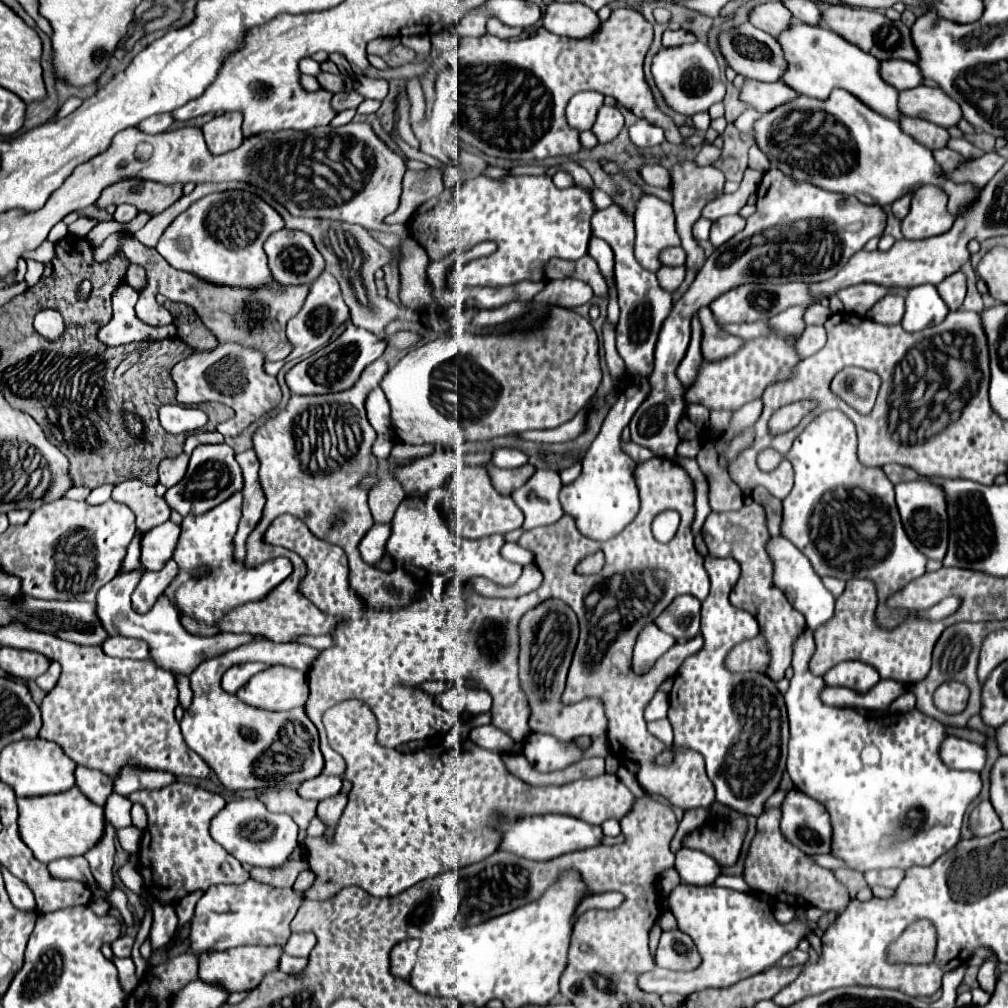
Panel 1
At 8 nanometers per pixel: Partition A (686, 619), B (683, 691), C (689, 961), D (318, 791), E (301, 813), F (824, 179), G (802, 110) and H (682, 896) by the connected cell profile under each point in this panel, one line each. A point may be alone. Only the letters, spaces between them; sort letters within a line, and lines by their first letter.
A
B
C
D
E
F G
H

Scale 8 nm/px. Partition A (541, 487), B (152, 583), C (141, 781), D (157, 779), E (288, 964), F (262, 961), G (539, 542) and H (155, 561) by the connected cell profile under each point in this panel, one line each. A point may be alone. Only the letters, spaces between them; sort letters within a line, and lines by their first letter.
A
B
C D
E
F
G
H

